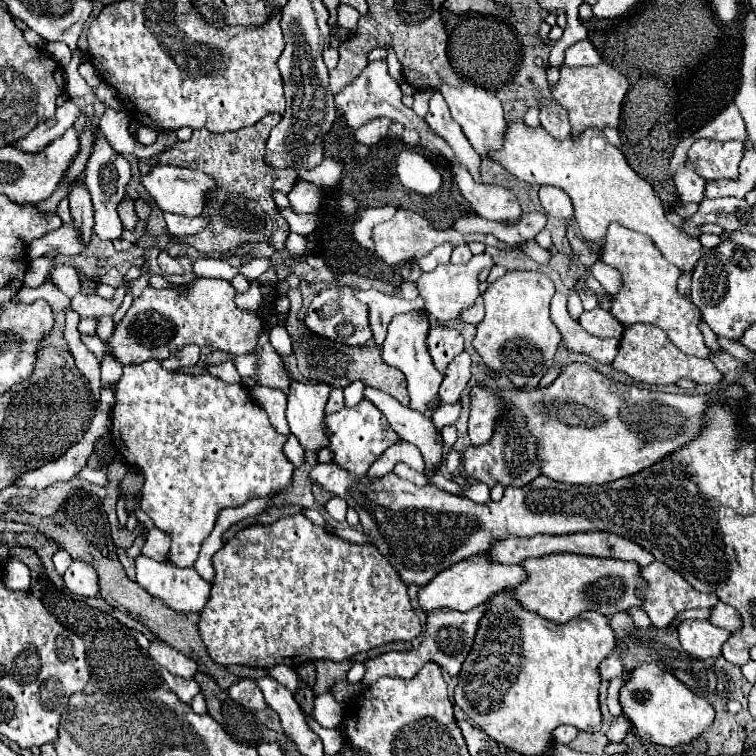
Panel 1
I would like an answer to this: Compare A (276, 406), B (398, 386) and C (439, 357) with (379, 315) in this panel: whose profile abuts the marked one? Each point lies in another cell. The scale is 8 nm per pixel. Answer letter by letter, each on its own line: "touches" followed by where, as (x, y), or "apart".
A: apart
B: touches (376, 342)
C: apart

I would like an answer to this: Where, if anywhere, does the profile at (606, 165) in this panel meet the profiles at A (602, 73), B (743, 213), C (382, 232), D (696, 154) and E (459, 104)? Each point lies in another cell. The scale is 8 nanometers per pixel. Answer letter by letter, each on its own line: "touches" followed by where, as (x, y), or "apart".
A: touches (584, 131)
B: touches (687, 235)
C: apart
D: apart
E: touches (503, 142)

